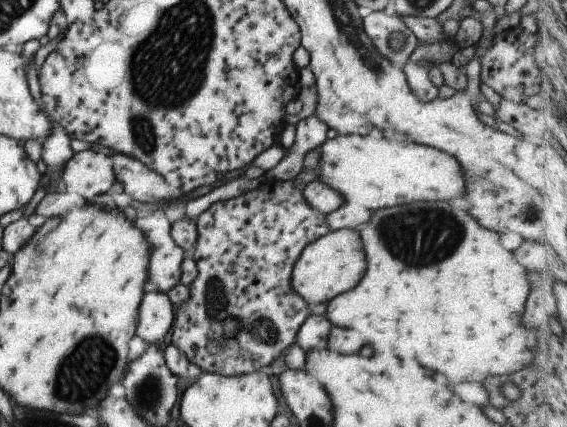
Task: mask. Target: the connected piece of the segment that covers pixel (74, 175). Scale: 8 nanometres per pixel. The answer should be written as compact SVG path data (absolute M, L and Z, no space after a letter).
M82 150L75 152L64 166L62 174L62 188L71 188L73 184L83 184L83 182L73 182L73 180L83 180L91 186L93 196L103 195L111 192L111 186L115 184L115 172L108 162L108 156L103 152Z

